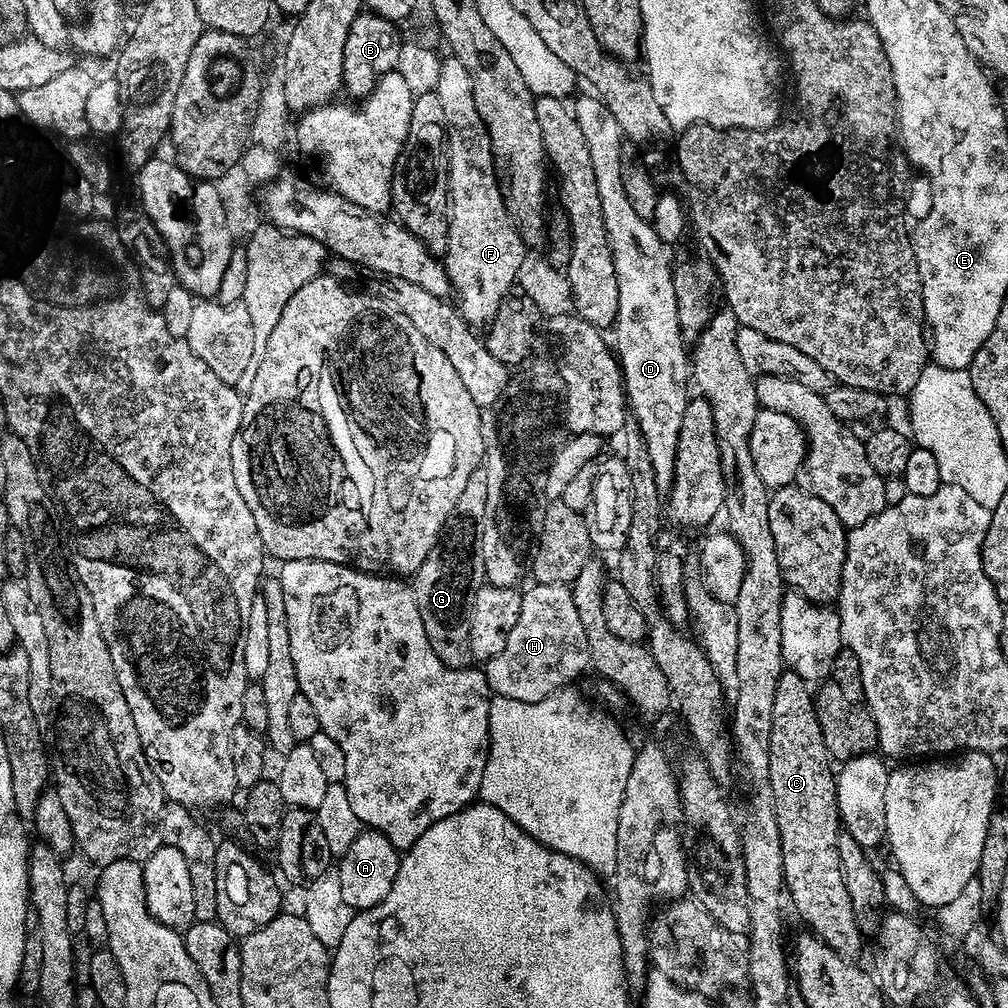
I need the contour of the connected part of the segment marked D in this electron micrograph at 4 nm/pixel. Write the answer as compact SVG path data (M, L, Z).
M587 95L578 97L570 111L582 130L582 138L586 138L586 150L590 150L600 217L617 278L614 351L620 362L620 373L624 375L624 394L631 419L638 422L646 451L650 454L650 463L654 466L656 486L664 494L672 487L676 473L678 430L682 430L682 414L690 399L690 352L678 322L673 265L668 264L669 249L662 238L658 238L651 223L634 214L630 198L626 198L626 190L622 190L620 151L626 142L624 131L599 96Z

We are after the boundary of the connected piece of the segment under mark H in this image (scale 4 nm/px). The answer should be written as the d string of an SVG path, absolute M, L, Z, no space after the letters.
M534 580L524 584L522 606L518 619L506 634L506 642L498 646L489 656L483 657L484 680L493 693L510 694L523 700L541 700L558 690L588 668L586 654L586 630L582 630L581 619L574 603L574 590L567 580Z

